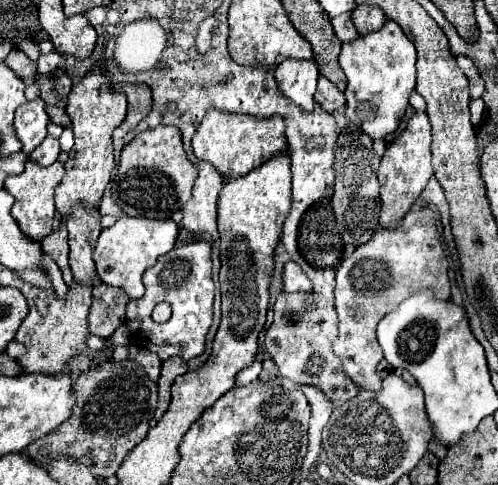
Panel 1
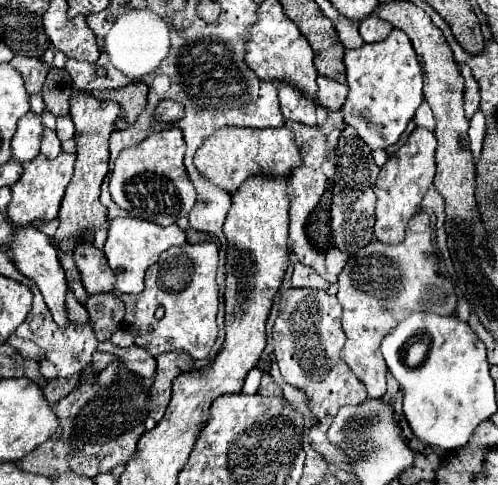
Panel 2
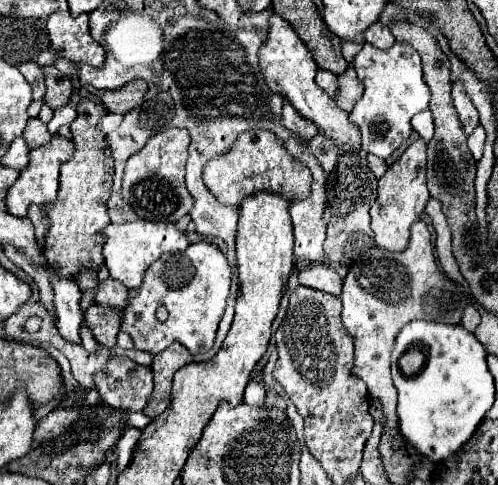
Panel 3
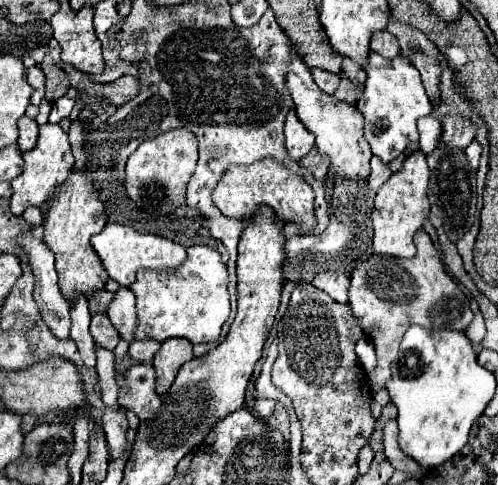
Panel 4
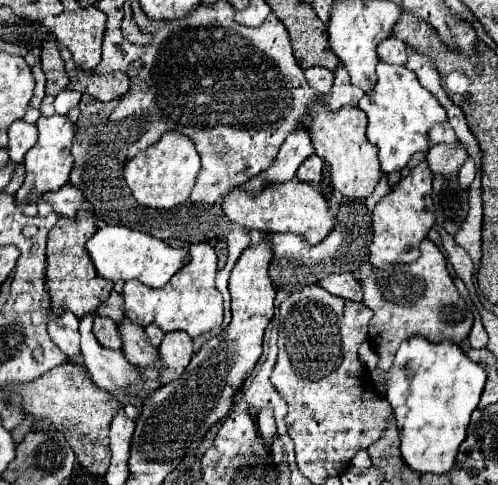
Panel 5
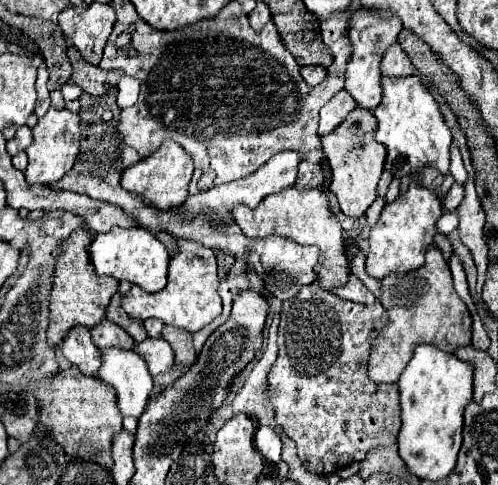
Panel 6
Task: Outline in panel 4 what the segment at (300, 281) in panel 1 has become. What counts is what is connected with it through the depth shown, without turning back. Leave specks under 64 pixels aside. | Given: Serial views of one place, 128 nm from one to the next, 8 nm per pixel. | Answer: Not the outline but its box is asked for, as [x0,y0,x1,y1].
[312,272,350,304]

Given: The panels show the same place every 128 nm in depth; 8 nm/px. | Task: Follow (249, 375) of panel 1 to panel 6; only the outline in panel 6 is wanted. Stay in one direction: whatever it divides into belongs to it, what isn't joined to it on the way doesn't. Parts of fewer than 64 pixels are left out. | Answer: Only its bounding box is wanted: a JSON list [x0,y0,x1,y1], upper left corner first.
[256,426,282,462]

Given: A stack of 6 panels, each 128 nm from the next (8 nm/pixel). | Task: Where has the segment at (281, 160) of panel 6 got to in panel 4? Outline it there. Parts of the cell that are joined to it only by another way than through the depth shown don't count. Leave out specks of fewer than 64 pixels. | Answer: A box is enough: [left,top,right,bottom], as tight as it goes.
[284,110,314,162]

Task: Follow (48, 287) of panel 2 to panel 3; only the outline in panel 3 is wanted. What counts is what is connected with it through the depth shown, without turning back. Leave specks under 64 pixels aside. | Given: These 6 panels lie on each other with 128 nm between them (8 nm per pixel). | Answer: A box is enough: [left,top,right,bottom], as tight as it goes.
[48,266,84,344]

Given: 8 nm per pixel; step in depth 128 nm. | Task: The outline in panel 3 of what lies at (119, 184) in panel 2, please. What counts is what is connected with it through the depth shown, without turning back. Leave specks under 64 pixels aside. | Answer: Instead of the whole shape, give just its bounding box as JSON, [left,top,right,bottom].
[122,128,192,222]

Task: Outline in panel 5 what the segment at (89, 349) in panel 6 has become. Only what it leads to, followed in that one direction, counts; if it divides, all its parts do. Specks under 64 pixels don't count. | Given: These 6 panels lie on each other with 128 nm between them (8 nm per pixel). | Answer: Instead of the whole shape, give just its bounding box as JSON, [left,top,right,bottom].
[48,312,80,360]

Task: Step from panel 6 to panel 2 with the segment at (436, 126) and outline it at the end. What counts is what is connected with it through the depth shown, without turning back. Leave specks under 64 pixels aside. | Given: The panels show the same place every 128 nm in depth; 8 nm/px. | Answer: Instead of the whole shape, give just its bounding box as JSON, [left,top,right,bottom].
[342,28,424,150]

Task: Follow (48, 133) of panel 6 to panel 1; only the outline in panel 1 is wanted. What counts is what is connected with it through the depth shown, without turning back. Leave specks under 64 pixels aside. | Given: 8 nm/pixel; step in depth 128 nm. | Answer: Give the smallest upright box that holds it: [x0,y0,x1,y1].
[6,160,64,240]

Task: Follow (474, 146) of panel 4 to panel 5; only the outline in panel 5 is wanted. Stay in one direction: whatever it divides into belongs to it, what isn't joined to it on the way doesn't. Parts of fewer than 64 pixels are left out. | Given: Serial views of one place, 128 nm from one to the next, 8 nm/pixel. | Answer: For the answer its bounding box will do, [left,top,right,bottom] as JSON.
[458,158,474,188]

